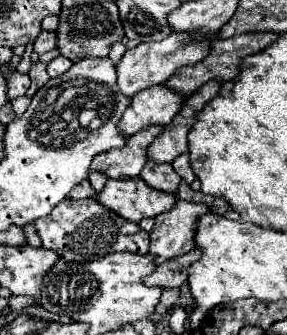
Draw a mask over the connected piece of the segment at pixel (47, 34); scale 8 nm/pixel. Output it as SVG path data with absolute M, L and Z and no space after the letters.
M41 31L39 37L35 39L35 53L37 55L43 55L47 51L53 51L55 49L55 33L53 31Z

